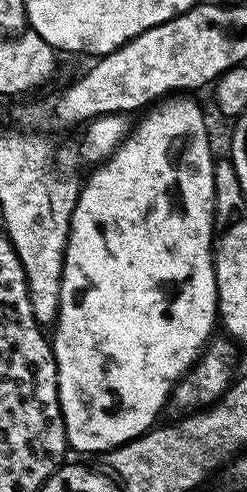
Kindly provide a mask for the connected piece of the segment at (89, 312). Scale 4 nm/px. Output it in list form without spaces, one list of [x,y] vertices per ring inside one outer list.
[[[174,94],[155,103],[141,117],[139,124],[119,144],[108,159],[93,169],[94,172],[81,185],[78,201],[72,214],[70,233],[64,258],[64,278],[60,282],[60,314],[52,329],[52,347],[58,371],[58,397],[64,418],[66,442],[78,452],[99,452],[105,454],[112,448],[142,436],[155,427],[162,407],[168,404],[174,385],[194,367],[211,339],[218,315],[218,295],[214,277],[214,165],[216,156],[210,153],[210,136],[206,133],[206,116],[196,101],[189,95]]]

